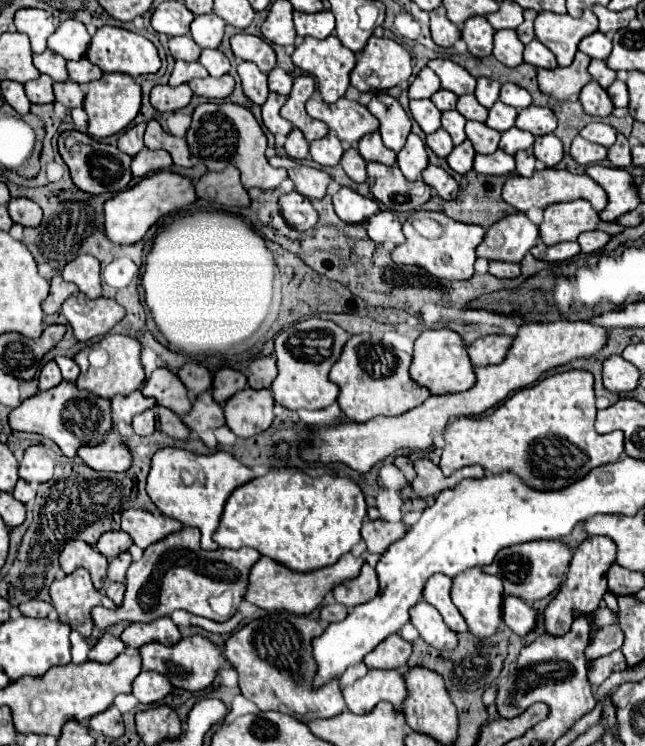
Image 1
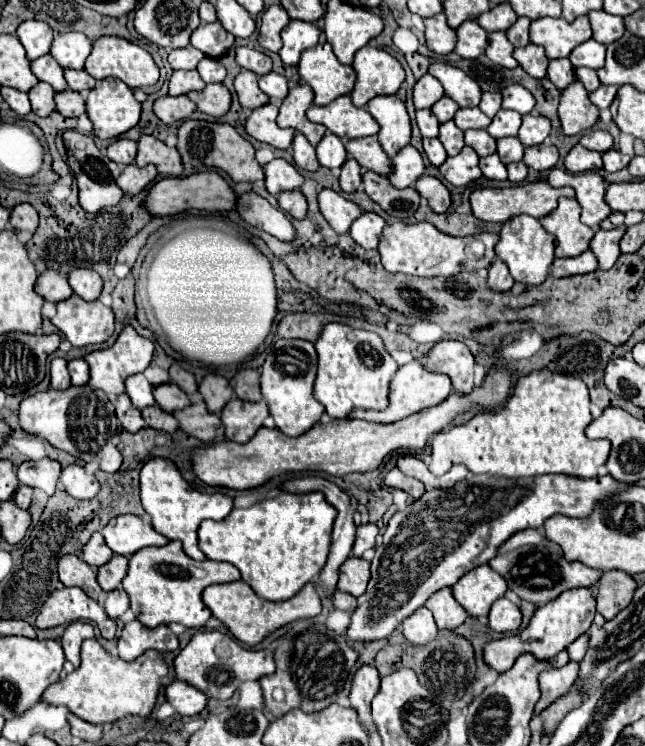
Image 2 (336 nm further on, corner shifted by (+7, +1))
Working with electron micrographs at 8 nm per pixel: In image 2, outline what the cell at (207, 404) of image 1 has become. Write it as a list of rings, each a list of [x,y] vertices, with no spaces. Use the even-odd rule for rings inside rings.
[[[196,402],[196,404],[190,404],[182,410],[176,410],[174,416],[180,422],[180,428],[186,434],[198,438],[202,444],[210,444],[216,438],[220,418],[216,414],[208,412],[204,402]]]

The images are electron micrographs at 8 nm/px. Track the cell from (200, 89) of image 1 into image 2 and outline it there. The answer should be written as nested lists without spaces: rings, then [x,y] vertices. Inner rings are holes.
[[[208,84],[204,90],[190,92],[188,98],[196,104],[198,110],[202,110],[214,118],[224,116],[230,108],[230,92],[224,84]]]

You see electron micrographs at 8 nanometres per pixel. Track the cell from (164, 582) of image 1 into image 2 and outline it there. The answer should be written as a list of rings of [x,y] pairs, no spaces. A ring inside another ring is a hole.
[[[168,542],[162,548],[142,548],[130,558],[128,574],[122,580],[130,596],[130,608],[144,626],[160,626],[180,622],[188,628],[202,628],[212,618],[210,608],[202,602],[202,590],[216,582],[240,580],[240,570],[230,562],[202,560],[196,562],[184,554],[180,542]]]

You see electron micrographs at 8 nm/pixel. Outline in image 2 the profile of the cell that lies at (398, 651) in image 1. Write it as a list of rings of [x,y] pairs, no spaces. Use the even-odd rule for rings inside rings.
[[[364,664],[356,670],[352,688],[350,688],[350,702],[352,702],[352,708],[358,712],[364,728],[368,728],[372,724],[370,702],[372,702],[372,696],[376,696],[378,686],[380,686],[380,674],[378,674],[376,666]]]

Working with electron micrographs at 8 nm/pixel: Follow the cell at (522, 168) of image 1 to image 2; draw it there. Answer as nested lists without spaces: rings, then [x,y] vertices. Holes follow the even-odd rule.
[[[512,162],[508,164],[508,180],[514,184],[520,184],[528,176],[528,166],[524,162]]]

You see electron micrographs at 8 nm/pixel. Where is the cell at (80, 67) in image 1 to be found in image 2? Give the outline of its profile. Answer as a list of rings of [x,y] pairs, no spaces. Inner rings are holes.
[[[64,70],[64,78],[68,86],[76,92],[88,92],[96,84],[96,80],[88,76],[86,70]]]

